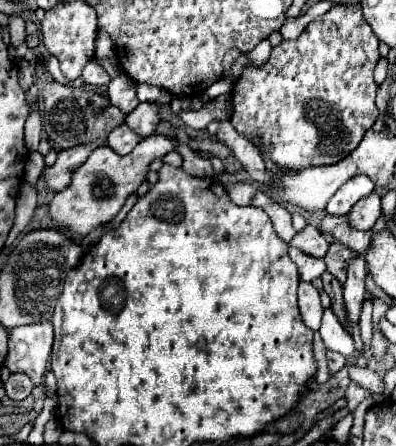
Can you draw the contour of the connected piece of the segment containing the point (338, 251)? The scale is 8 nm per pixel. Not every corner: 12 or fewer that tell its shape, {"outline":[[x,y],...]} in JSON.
{"outline":[[331,244],[327,270],[343,284],[347,266],[359,254]]}

